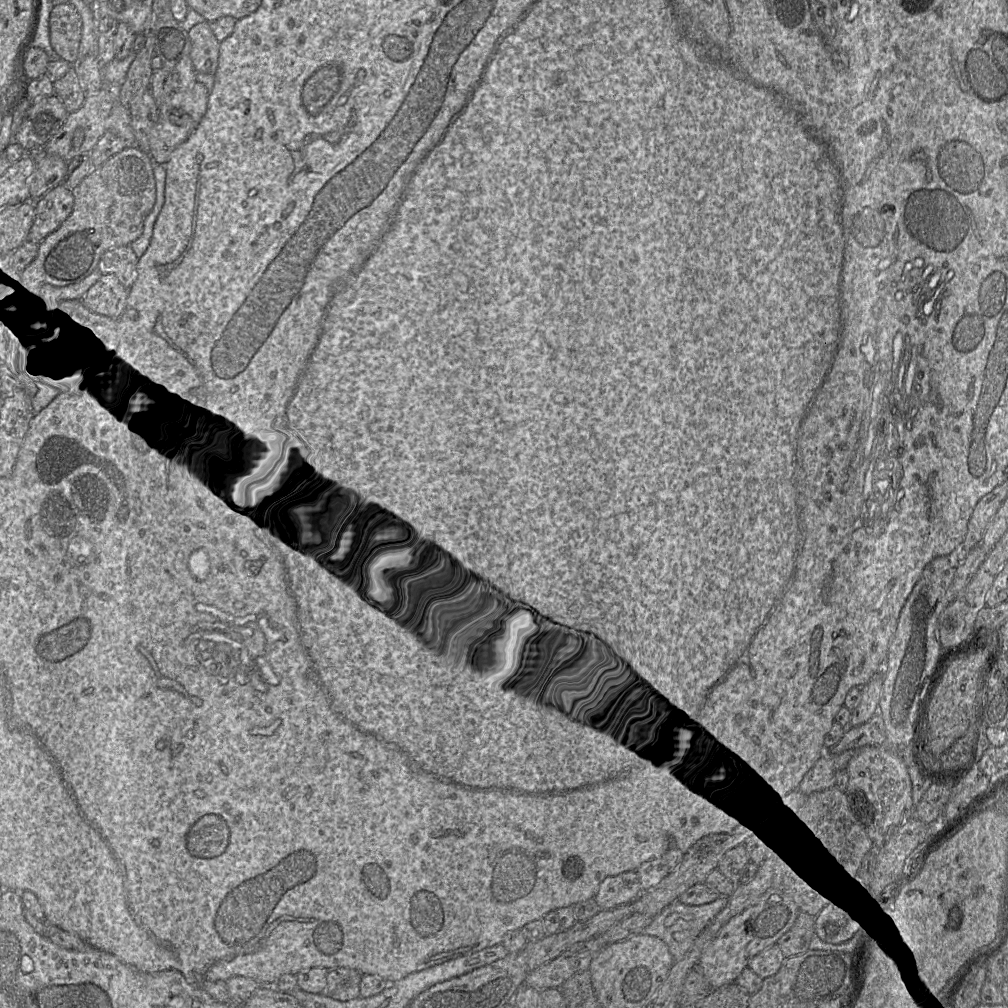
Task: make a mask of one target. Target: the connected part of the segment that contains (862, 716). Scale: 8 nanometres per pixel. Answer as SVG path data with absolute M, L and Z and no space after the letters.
M881 671L881 673L874 675L863 687L861 687L860 702L852 711L846 729L855 728L865 724L878 713L882 686L883 676Z

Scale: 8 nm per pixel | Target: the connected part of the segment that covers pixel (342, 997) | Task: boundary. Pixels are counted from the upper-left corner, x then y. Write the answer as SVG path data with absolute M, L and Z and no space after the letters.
M346 967L328 971L327 996L340 1001L349 1001L360 997L360 982L363 974L355 969Z

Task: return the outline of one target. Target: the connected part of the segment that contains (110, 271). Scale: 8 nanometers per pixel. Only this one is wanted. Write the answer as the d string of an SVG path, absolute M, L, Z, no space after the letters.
M130 246L113 248L100 258L96 270L104 275L114 275L126 290L130 290L136 278L138 259Z

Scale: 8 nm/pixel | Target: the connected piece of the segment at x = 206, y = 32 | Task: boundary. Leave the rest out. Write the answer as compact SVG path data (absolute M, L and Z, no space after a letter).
M210 23L196 24L189 30L190 58L197 73L215 75L218 67L220 42L213 34Z

